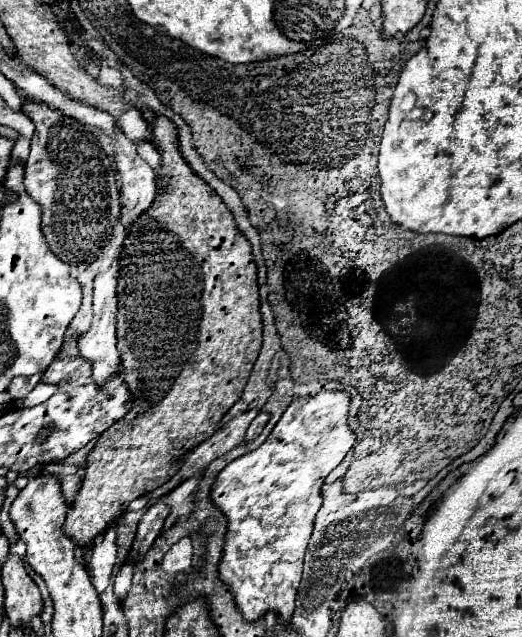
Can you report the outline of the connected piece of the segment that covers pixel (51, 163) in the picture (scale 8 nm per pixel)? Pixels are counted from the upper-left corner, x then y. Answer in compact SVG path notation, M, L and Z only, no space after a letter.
M26 101L24 113L34 123L24 187L42 207L40 229L46 235L50 249L64 263L74 265L80 261L92 261L94 257L100 257L120 219L120 189L112 157L104 151L90 127L62 111Z

